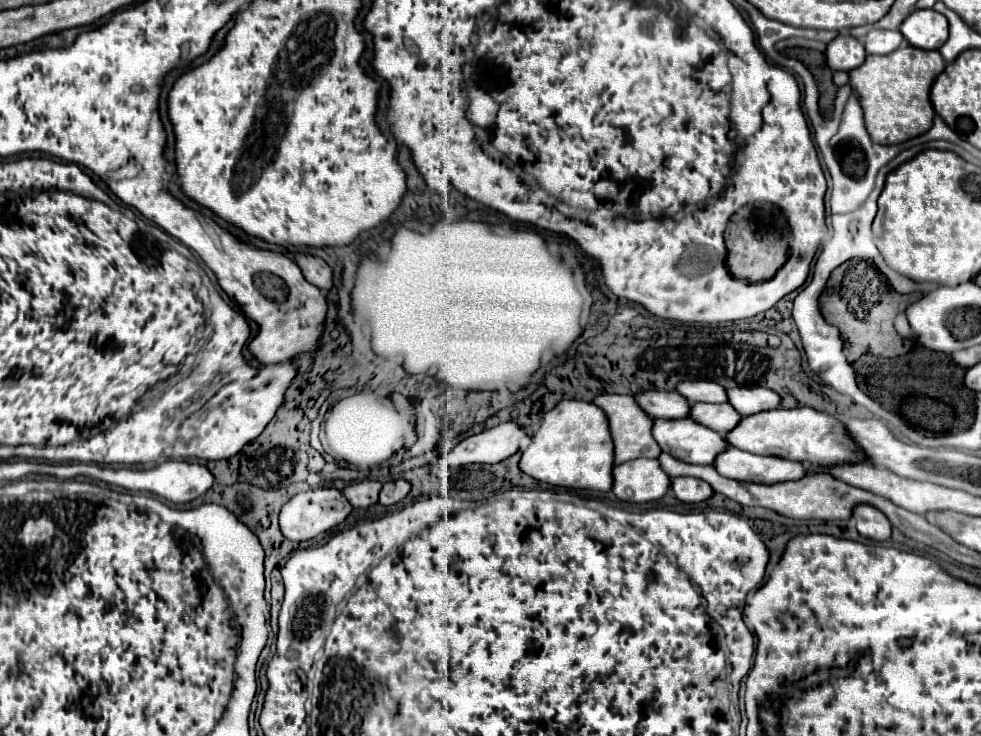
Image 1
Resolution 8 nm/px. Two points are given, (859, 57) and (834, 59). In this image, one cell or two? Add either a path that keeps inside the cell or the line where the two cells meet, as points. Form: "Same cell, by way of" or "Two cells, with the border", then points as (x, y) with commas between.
Same cell, by way of (860, 59), (842, 66)

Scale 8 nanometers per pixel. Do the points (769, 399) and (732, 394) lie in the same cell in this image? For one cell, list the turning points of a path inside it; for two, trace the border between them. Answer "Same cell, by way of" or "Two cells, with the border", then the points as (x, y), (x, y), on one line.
Same cell, by way of (751, 400)

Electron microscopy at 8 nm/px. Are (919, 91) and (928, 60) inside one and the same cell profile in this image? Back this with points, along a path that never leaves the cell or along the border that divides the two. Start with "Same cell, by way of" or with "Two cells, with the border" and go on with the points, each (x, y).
Same cell, by way of (932, 67)

